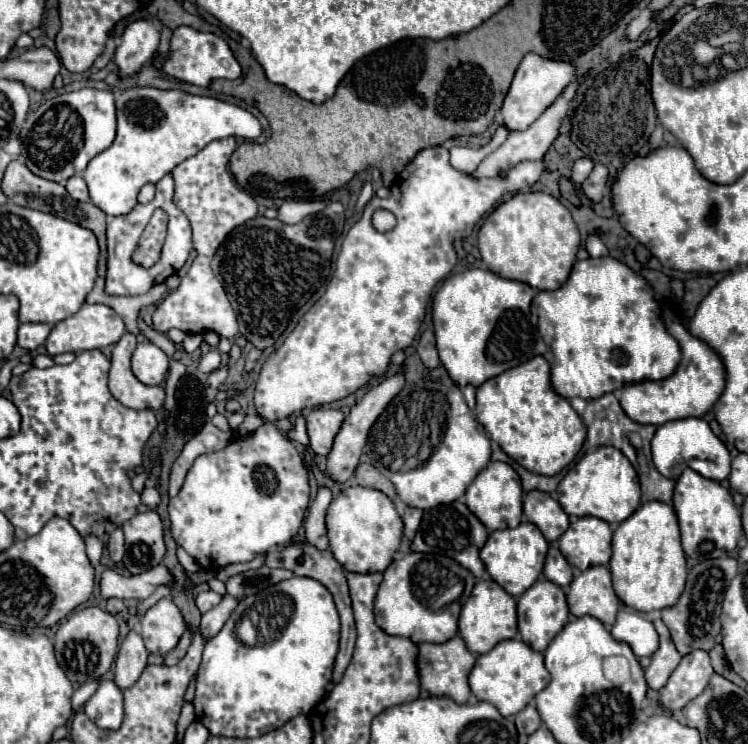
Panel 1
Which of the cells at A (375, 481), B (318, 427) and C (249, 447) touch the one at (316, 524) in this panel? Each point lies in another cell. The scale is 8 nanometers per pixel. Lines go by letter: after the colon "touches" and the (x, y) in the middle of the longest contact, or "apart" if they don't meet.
A: apart
B: apart
C: touches (305, 512)

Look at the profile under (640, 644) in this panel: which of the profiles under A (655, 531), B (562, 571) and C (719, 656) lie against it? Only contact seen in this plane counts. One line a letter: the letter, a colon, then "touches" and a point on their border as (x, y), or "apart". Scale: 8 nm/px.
A: touches (636, 610)
B: apart
C: apart

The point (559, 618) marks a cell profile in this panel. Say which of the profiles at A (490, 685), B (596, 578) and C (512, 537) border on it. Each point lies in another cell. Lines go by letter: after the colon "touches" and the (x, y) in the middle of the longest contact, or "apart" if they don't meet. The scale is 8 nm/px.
A: touches (529, 645)
B: touches (567, 604)
C: touches (529, 588)

